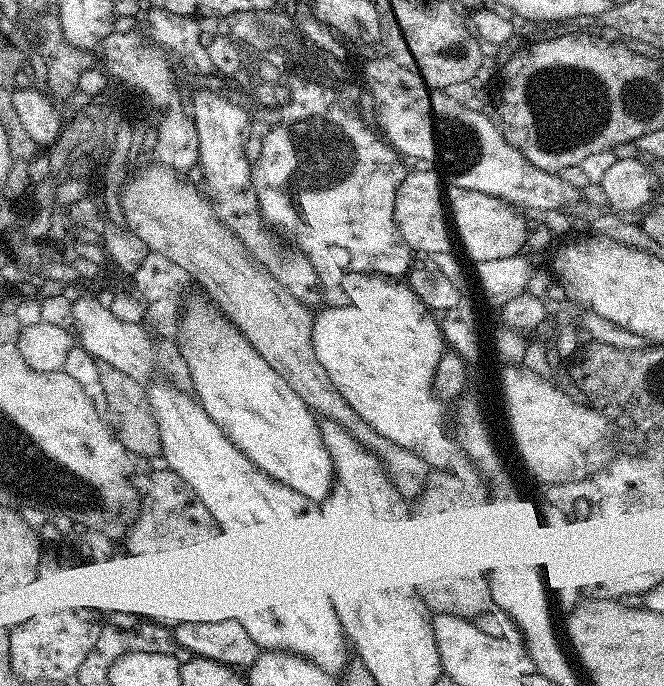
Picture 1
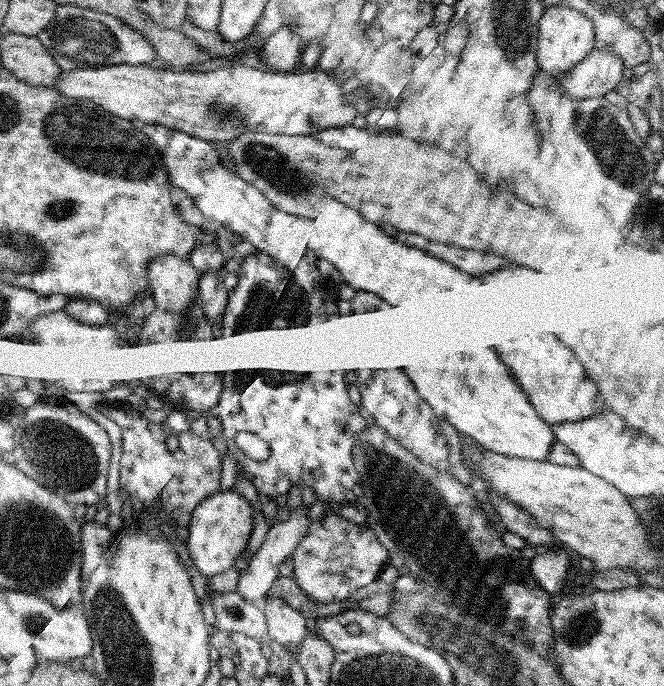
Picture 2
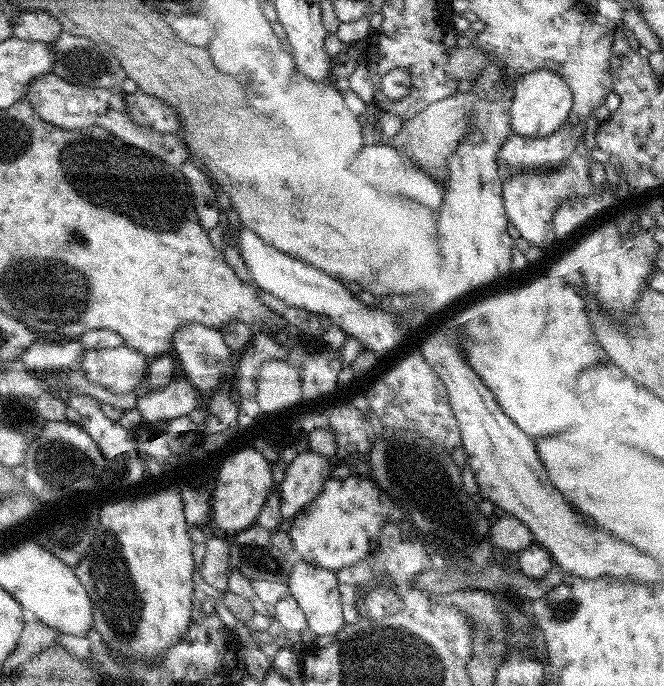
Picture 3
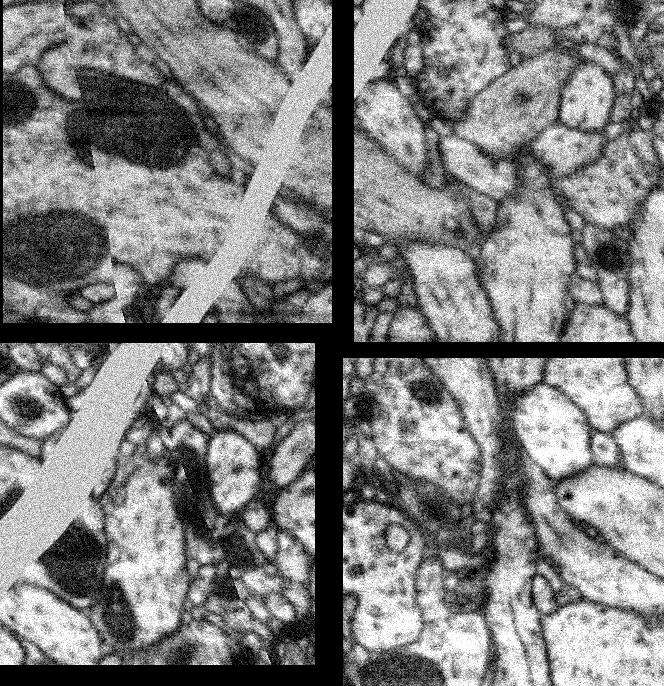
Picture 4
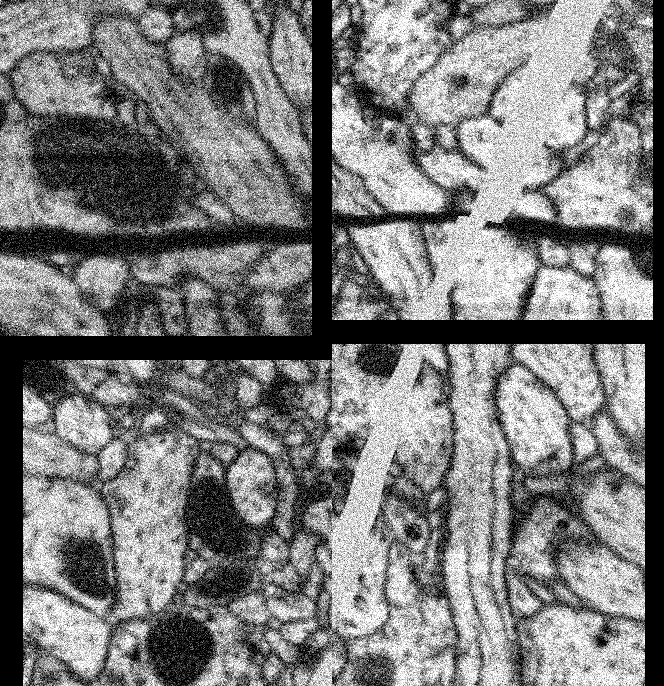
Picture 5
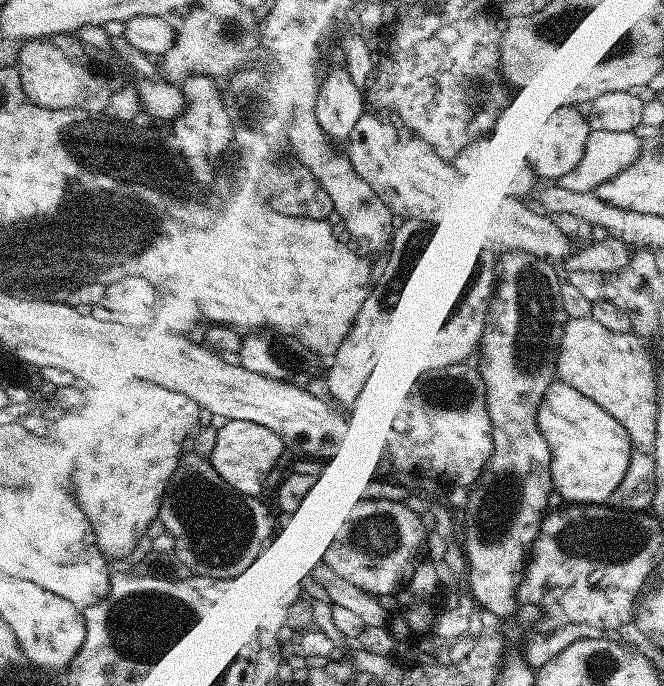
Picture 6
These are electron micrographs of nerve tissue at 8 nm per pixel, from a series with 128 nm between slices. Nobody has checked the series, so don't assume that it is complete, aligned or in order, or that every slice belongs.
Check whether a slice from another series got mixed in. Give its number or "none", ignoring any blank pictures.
1

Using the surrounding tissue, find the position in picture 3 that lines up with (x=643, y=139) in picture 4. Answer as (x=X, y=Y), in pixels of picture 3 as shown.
(x=594, y=156)

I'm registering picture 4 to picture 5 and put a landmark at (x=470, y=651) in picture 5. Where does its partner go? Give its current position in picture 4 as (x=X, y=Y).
(x=501, y=665)

